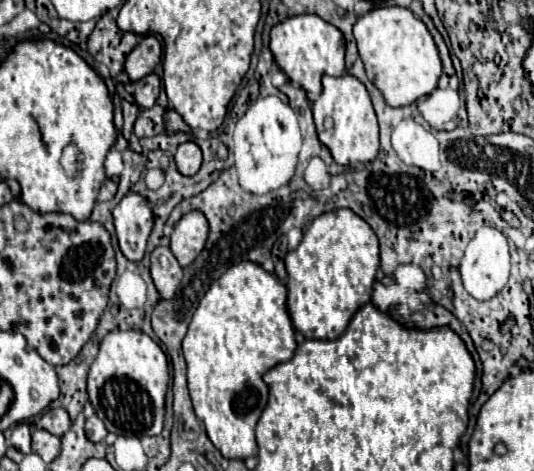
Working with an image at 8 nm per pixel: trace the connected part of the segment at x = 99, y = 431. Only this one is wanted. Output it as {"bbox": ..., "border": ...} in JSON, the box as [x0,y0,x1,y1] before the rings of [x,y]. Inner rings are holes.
{"bbox":[86,416,108,442],"border":[[[92,416],[86,420],[86,438],[90,442],[104,442],[108,430],[104,428],[104,422],[98,416]]]}

